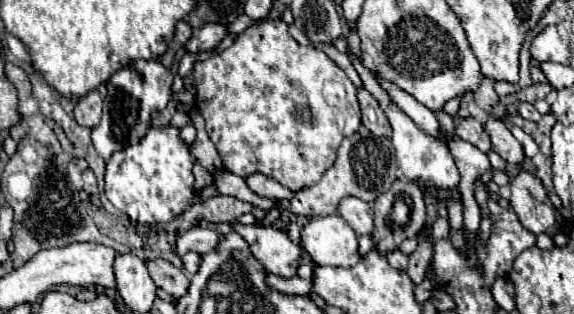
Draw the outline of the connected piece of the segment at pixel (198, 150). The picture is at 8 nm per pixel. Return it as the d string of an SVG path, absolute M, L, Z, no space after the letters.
M192 111L192 119L194 119L194 125L198 129L198 135L194 139L194 143L190 143L190 149L192 149L192 155L202 163L204 169L208 169L210 173L216 171L222 171L222 161L220 161L220 155L218 151L214 149L206 129L204 129L204 119L200 117L200 113Z

